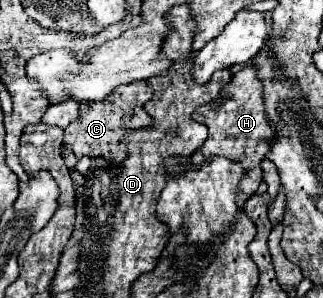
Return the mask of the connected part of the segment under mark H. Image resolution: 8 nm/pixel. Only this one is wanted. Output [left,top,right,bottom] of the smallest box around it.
[193,63,275,205]

